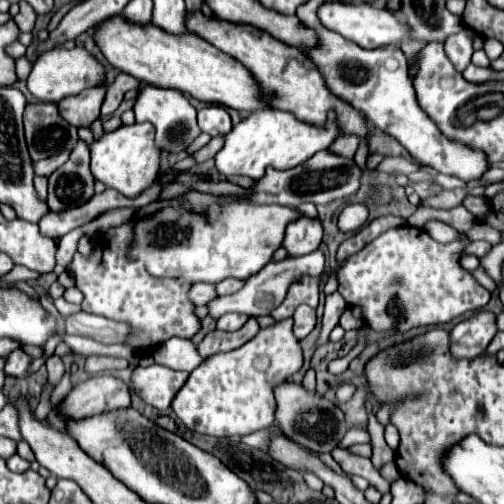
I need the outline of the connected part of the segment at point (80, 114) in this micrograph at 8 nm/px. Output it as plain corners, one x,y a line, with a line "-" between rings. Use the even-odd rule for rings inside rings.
99,84
93,88
87,88
75,96
65,96
59,102
59,112
61,116
65,116
67,122
71,122
73,126
91,126
91,122
95,122
99,118
99,108
105,100
105,92
107,86

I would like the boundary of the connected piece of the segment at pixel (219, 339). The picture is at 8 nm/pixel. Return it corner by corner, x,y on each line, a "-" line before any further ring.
249,318
247,324
235,332
217,332
217,330
209,332
197,346
197,352
201,354
201,358
213,356
217,352
229,352
229,350
235,350
235,348
243,346
245,342
249,342
257,332
259,332
257,318

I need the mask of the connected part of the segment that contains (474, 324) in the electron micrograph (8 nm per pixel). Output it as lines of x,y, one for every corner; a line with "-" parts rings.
477,312
469,320
459,322
451,330
451,348
449,352
461,360
461,358
477,358
483,354
491,338
495,336
495,314
493,312

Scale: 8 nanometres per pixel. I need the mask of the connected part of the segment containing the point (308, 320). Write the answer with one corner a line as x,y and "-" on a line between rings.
301,304
301,306
295,310
293,320
295,320
295,324
293,324
293,334
295,334
297,340
303,340
303,338
315,328
315,322
317,322
315,310
309,308
307,304

